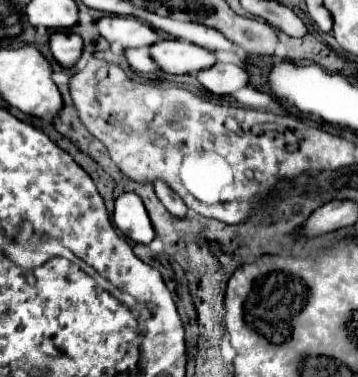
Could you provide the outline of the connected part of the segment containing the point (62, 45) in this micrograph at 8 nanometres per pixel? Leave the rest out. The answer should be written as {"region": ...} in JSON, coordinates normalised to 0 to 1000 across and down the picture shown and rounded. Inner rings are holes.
{"region":[[[154,85],[137,106],[137,127],[148,154],[176,180],[204,180],[232,138],[232,106],[204,85]]]}

